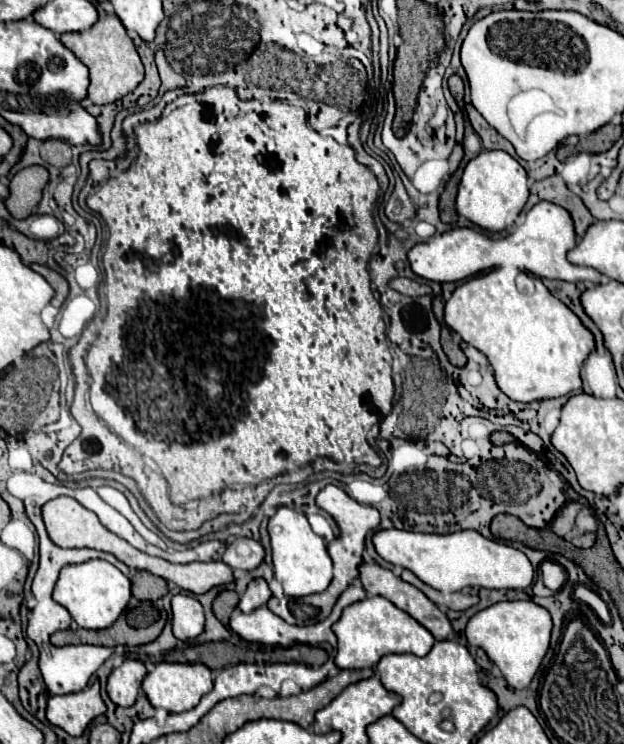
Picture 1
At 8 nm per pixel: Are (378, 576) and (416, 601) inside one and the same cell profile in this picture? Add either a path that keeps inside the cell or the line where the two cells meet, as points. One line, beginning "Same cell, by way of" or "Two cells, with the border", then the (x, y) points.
Same cell, by way of (401, 588)

